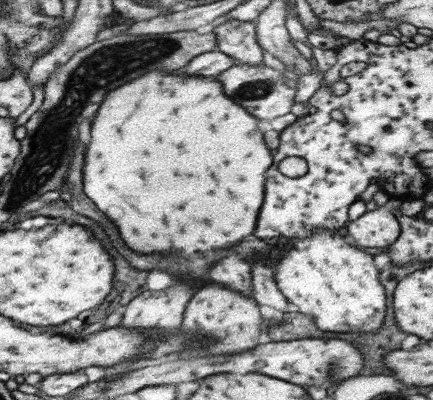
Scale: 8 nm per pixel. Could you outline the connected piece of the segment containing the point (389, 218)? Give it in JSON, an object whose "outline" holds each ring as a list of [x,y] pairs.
{"outline":[[[391,199],[382,207],[366,211],[353,221],[346,223],[347,235],[353,239],[356,247],[388,247],[400,235],[400,223],[394,216],[394,209],[401,201]]]}

